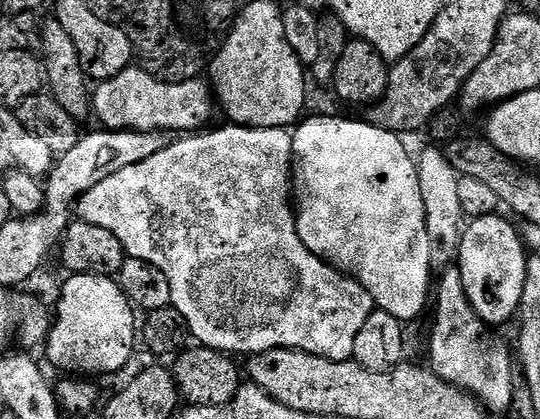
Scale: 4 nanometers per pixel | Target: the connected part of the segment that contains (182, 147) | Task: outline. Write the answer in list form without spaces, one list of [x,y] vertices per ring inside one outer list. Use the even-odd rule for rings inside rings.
[[[224,125],[218,131],[202,130],[200,133],[189,133],[178,141],[170,142],[167,149],[155,153],[155,157],[147,157],[147,161],[139,161],[139,165],[130,165],[127,169],[119,169],[119,173],[107,177],[107,181],[99,181],[95,189],[82,196],[75,208],[80,222],[91,225],[103,225],[103,229],[111,229],[115,237],[123,245],[126,256],[131,259],[142,259],[167,273],[167,281],[171,281],[172,307],[189,323],[189,334],[200,346],[210,347],[216,351],[234,353],[233,351],[270,351],[280,347],[290,347],[296,351],[309,351],[319,357],[328,359],[353,359],[355,337],[359,337],[359,329],[367,322],[367,317],[375,309],[373,299],[368,291],[356,279],[340,272],[336,267],[320,259],[303,241],[297,232],[295,203],[291,198],[291,176],[293,173],[293,136],[283,127],[239,127]],[[205,280],[204,287],[195,287],[195,282]]]

